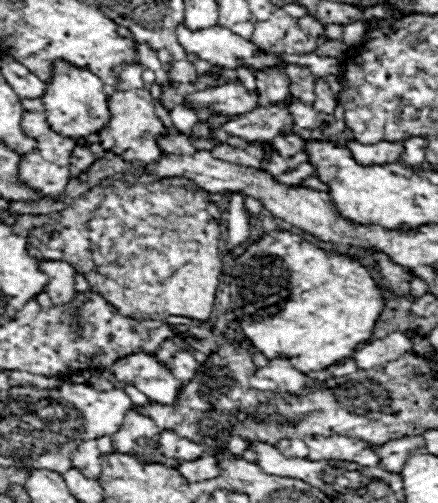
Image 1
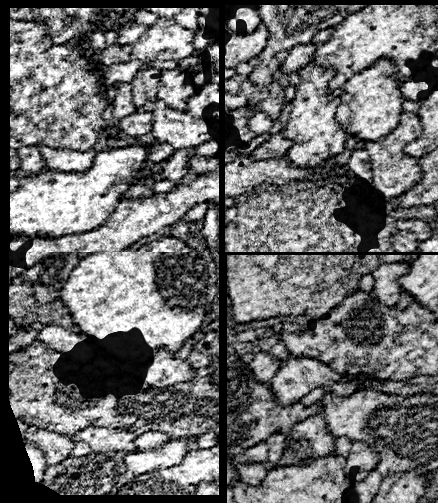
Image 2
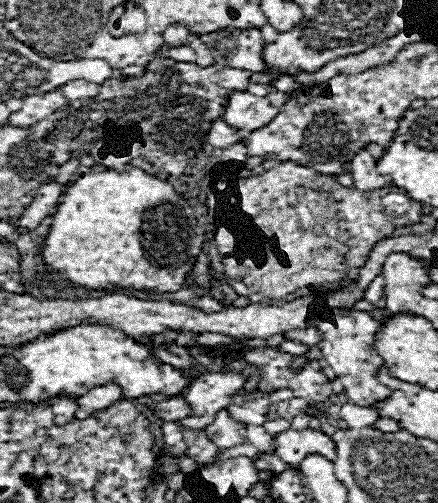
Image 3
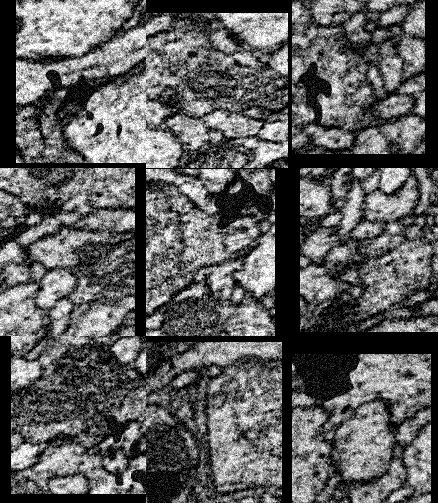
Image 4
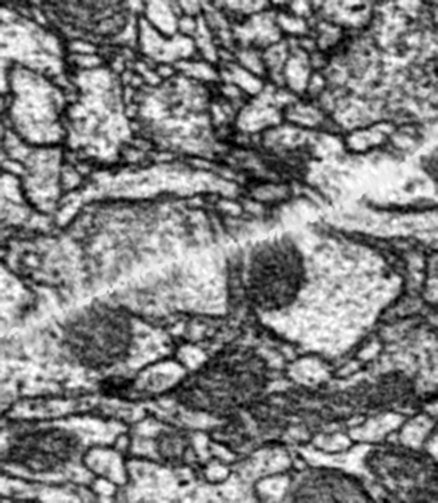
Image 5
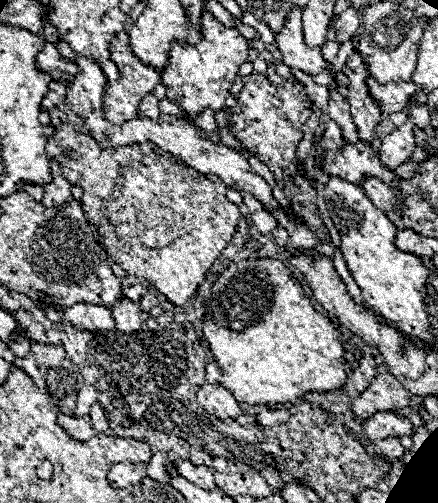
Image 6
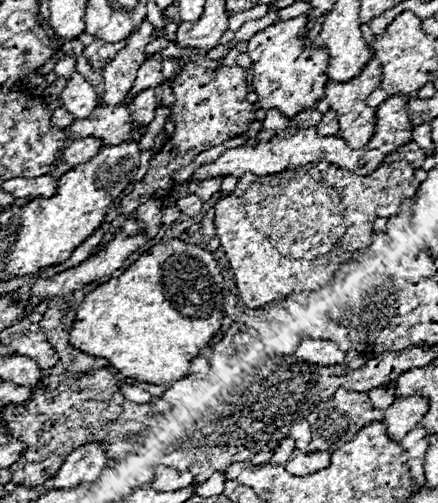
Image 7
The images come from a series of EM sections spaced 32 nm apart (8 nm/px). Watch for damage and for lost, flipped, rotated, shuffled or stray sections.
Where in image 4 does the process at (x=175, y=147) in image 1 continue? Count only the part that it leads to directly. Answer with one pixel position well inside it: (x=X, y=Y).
(x=436, y=308)

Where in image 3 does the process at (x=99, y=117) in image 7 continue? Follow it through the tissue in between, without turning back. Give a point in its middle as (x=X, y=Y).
(x=209, y=393)

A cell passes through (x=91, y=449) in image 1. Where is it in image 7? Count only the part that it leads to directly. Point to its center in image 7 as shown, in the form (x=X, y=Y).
(x=407, y=413)

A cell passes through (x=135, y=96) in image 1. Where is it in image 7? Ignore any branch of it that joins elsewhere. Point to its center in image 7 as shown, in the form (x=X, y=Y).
(x=288, y=75)

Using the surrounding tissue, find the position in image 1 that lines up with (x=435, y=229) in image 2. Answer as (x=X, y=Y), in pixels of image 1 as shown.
(x=8, y=225)

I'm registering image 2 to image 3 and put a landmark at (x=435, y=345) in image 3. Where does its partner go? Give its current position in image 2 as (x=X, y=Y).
(x=397, y=96)

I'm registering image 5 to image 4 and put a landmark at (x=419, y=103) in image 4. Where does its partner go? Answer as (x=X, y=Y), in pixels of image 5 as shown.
(x=273, y=113)

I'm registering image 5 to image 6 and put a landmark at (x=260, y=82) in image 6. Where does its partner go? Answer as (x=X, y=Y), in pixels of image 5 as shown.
(x=149, y=93)

